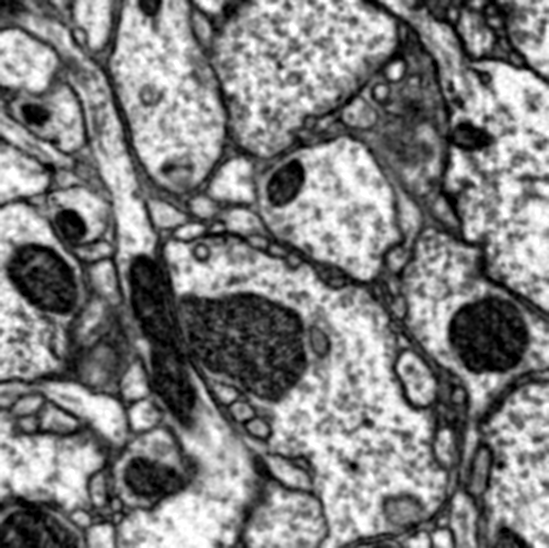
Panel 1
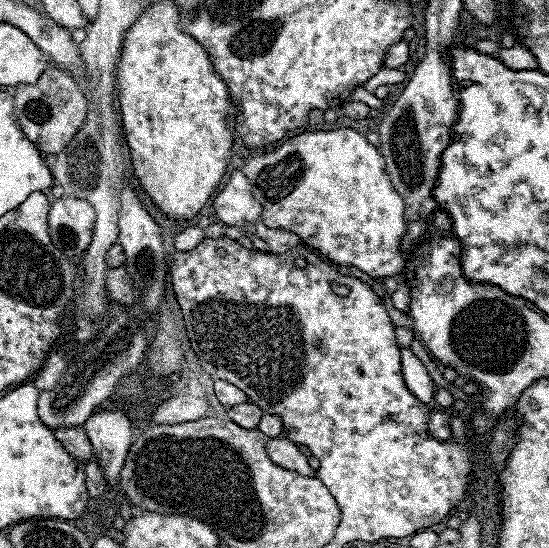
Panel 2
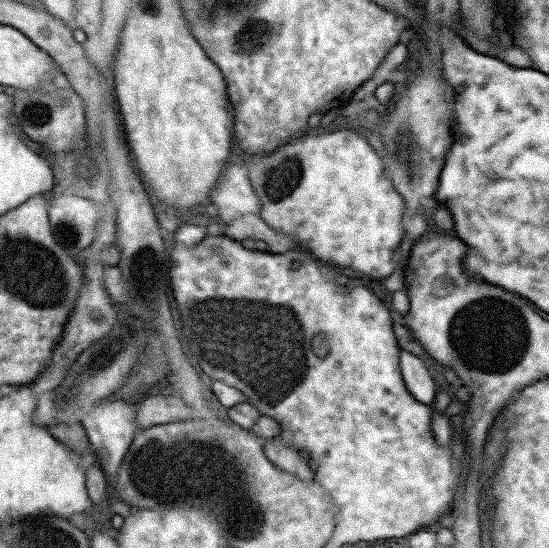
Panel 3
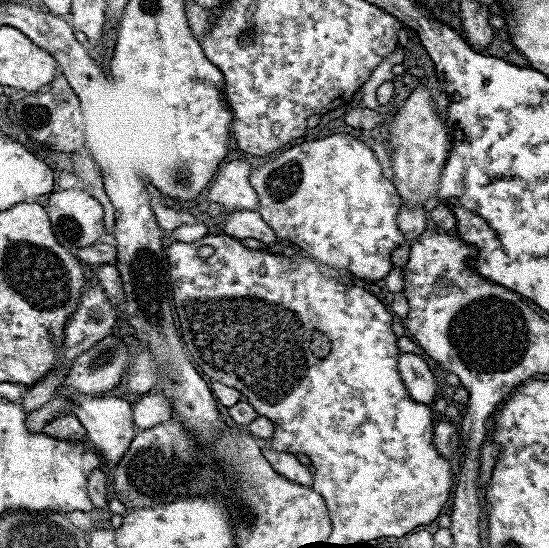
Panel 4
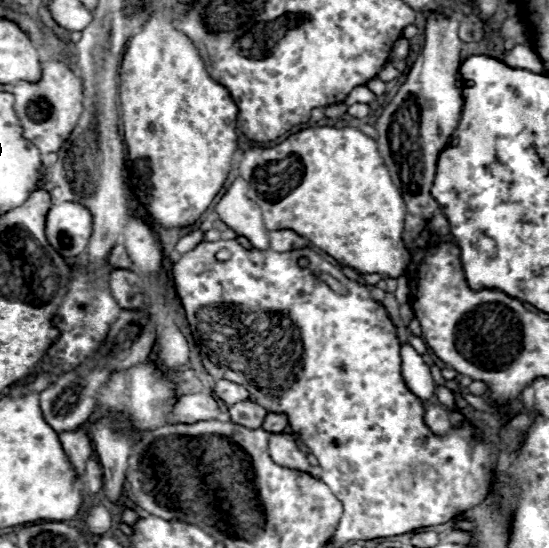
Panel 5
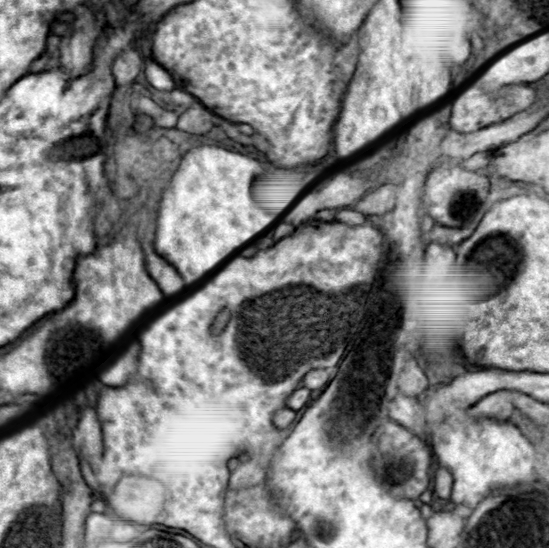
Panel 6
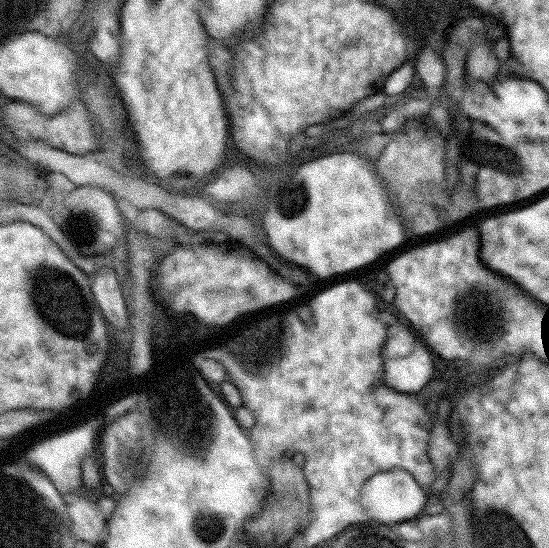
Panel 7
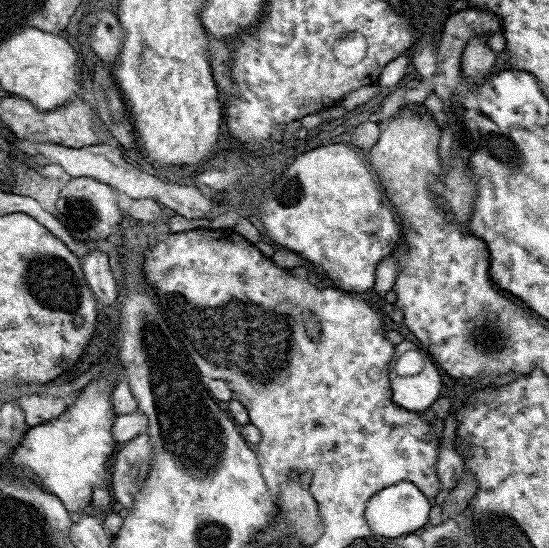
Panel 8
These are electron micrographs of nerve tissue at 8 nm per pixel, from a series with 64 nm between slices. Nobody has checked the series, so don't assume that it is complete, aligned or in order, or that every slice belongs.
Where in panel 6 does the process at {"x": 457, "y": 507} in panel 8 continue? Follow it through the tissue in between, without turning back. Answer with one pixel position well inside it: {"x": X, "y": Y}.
{"x": 64, "y": 462}

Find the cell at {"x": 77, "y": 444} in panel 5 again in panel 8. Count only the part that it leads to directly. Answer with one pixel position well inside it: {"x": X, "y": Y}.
{"x": 39, "y": 409}

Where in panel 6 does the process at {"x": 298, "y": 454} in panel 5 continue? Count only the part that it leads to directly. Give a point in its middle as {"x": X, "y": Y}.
{"x": 246, "y": 475}

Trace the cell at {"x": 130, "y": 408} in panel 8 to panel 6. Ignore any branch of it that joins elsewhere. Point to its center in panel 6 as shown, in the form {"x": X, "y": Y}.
{"x": 413, "y": 383}

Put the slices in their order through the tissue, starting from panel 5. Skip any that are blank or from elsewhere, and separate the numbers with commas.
5, 2, 3, 4, 1, 6, 7, 8

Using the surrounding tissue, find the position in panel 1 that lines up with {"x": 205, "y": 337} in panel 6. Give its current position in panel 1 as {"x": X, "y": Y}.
{"x": 330, "y": 354}

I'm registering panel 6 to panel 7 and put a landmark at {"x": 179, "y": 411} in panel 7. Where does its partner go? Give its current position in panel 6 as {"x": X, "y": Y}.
{"x": 351, "y": 418}

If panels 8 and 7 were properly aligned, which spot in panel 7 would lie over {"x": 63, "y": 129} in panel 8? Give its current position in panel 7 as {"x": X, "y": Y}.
{"x": 66, "y": 136}

